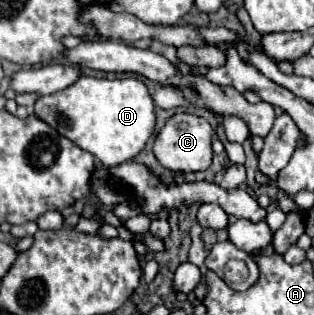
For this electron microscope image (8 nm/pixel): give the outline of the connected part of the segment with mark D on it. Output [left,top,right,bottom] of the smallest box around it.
[34,76,156,168]

